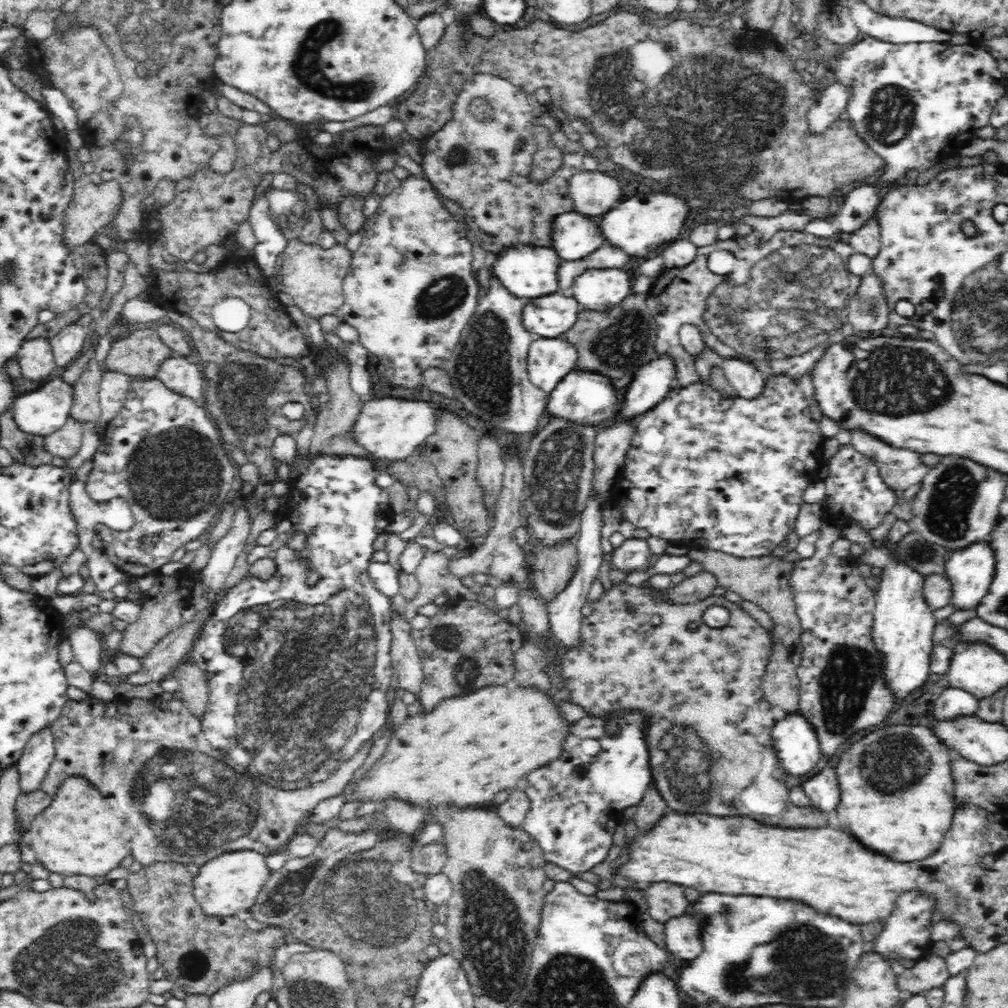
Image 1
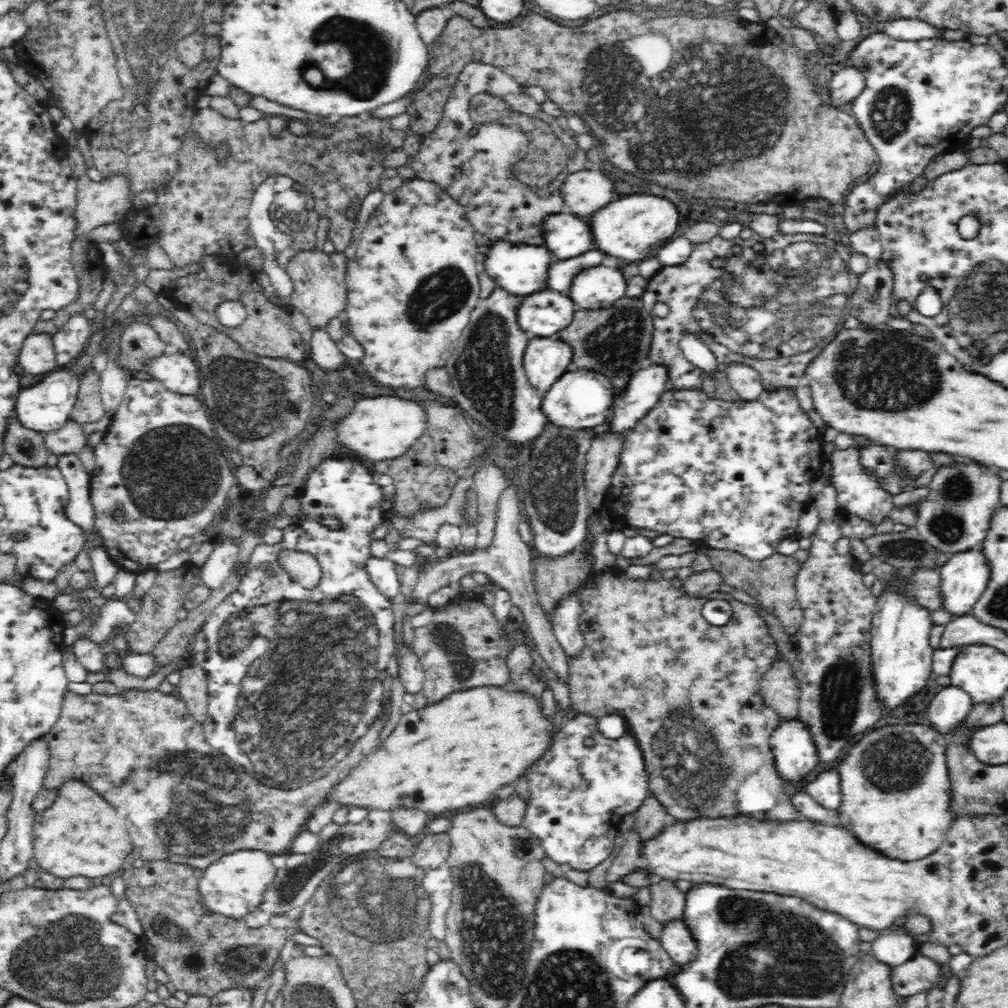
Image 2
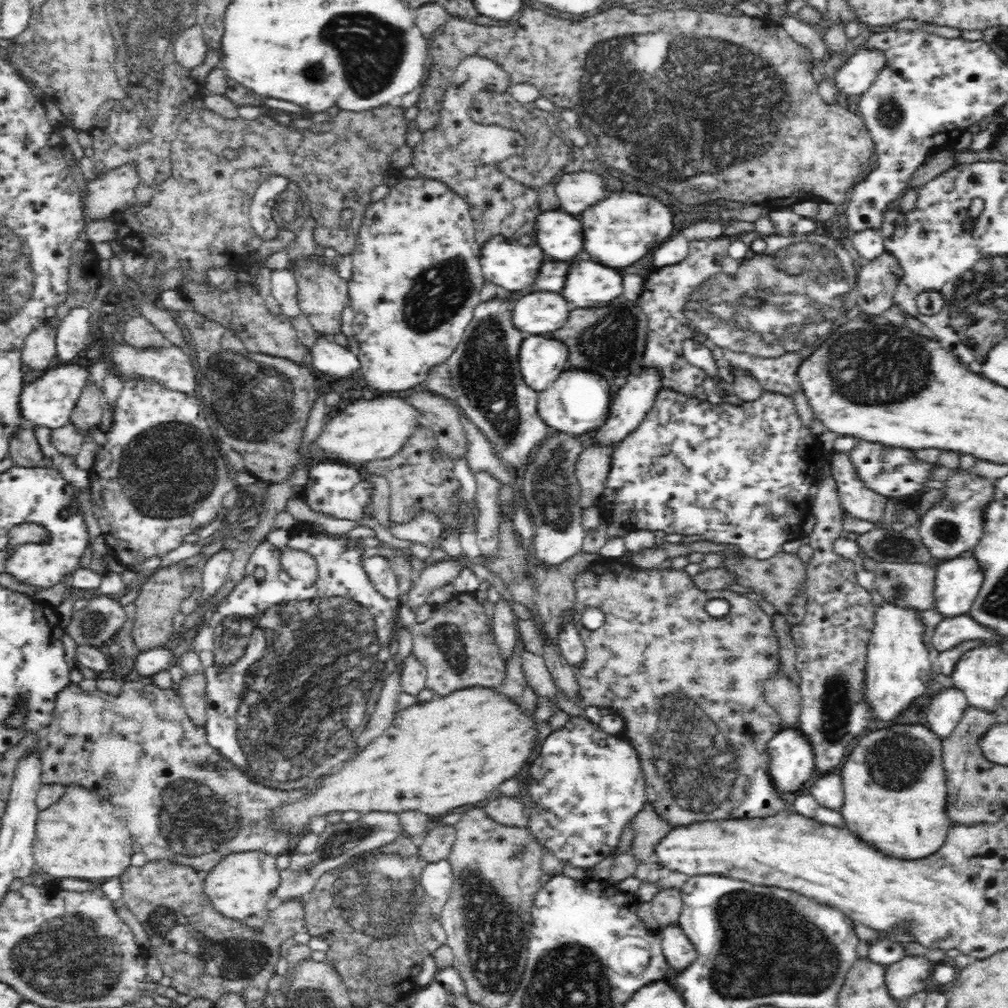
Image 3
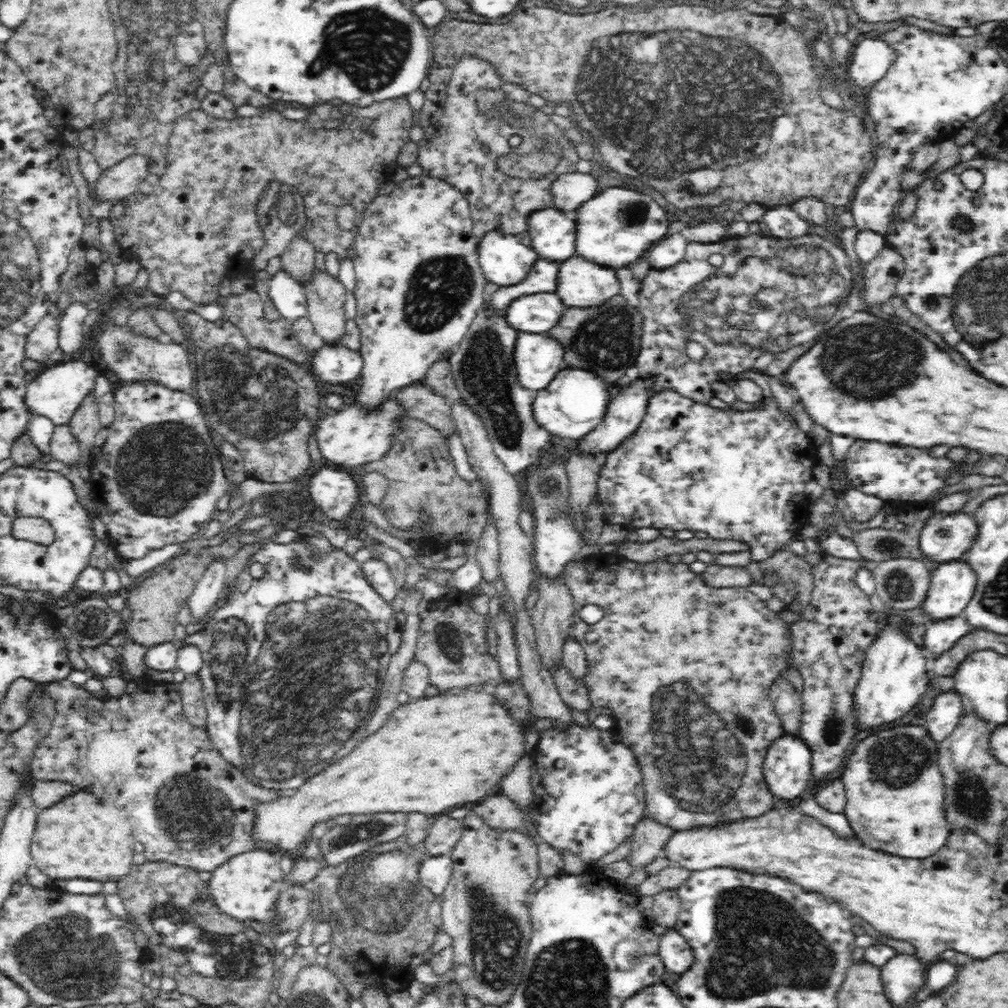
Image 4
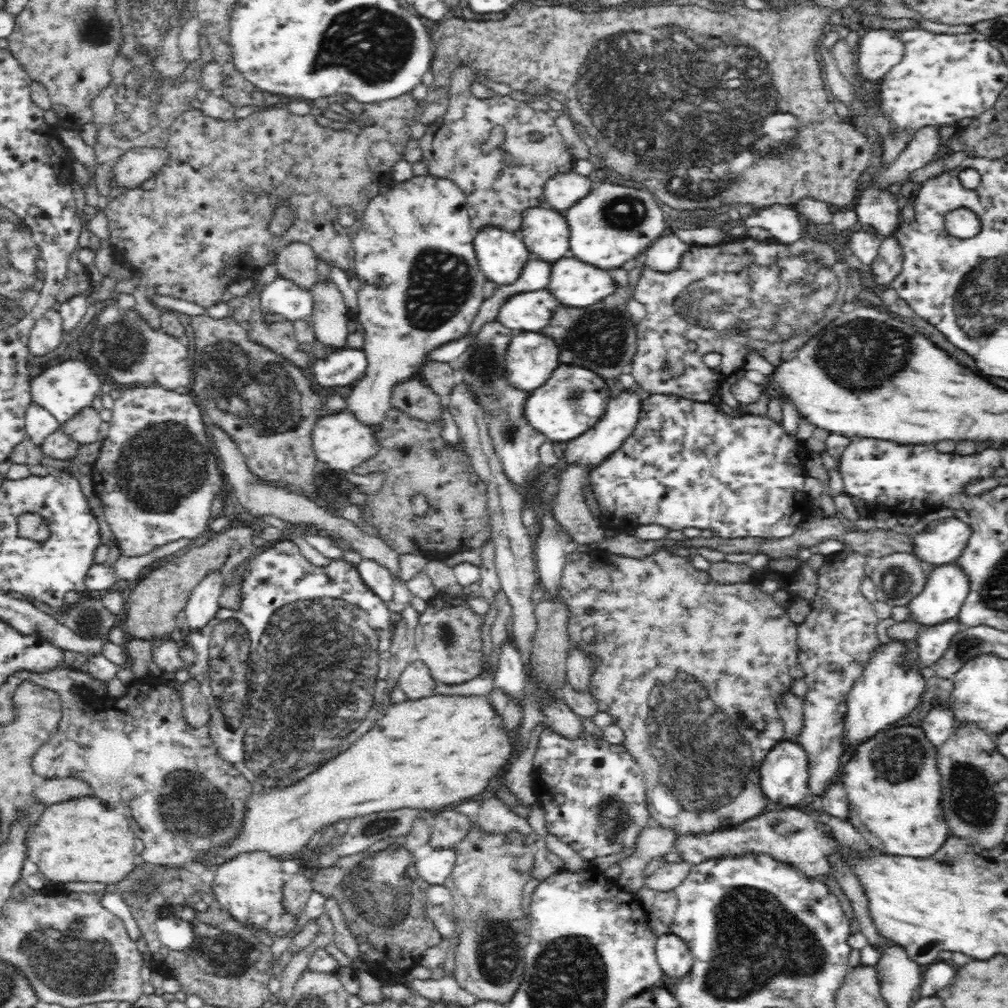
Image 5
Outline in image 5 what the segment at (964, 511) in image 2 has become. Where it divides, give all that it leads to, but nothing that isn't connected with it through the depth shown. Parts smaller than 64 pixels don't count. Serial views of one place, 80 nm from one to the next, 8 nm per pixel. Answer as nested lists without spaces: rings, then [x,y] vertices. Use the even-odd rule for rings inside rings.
[[[954,517],[932,521],[923,531],[911,538],[914,557],[926,564],[941,567],[962,554],[970,536],[967,523]]]

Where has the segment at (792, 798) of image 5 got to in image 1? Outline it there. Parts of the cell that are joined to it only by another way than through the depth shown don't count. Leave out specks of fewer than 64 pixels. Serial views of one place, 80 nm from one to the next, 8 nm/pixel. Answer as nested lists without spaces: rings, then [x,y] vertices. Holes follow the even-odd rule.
[[[802,714],[778,721],[771,732],[771,743],[785,776],[808,774],[820,760],[817,736]]]

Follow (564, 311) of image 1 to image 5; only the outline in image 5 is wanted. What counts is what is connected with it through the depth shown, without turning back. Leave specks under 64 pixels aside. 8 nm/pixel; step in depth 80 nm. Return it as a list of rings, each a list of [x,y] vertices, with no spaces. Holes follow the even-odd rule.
[[[546,288],[516,292],[506,296],[498,306],[496,322],[514,332],[539,332],[556,308],[556,302]]]

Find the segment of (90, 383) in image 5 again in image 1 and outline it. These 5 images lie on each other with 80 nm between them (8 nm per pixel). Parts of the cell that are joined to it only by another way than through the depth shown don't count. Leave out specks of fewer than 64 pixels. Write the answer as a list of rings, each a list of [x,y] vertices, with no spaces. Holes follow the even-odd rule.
[[[54,374],[44,380],[44,386],[17,396],[10,413],[20,428],[30,434],[39,434],[44,437],[66,424],[74,405],[74,396],[76,396],[76,384],[68,384],[64,378]]]

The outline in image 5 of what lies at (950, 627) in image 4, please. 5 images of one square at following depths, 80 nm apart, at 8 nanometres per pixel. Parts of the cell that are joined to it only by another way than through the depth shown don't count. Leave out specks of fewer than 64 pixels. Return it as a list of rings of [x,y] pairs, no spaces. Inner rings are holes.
[[[956,620],[946,621],[935,627],[922,628],[915,638],[918,646],[916,662],[920,668],[934,666],[942,658],[950,644],[950,638],[958,632]]]

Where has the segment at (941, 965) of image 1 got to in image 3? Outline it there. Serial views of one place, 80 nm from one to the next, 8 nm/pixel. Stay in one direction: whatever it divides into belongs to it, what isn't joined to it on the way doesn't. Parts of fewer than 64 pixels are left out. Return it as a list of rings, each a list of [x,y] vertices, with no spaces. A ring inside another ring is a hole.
[[[904,955],[884,970],[888,995],[895,1001],[904,1000],[931,986],[930,970],[934,964],[926,957]]]

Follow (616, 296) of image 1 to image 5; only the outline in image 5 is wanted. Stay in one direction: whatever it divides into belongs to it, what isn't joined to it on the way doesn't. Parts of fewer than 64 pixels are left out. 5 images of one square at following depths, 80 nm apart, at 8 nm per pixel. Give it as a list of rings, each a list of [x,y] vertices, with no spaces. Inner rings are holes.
[[[558,258],[550,263],[549,271],[546,291],[554,296],[555,302],[564,307],[584,308],[596,304],[618,287],[610,280],[608,271],[600,270],[590,264],[582,264],[575,258]]]

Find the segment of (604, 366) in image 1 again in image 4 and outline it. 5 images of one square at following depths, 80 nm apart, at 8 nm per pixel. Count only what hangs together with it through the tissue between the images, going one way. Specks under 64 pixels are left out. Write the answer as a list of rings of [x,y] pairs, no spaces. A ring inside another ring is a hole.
[[[614,294],[606,302],[588,308],[566,307],[558,323],[548,330],[548,337],[558,340],[564,351],[564,363],[573,368],[596,372],[607,382],[615,383],[635,364],[640,349],[642,315],[626,303],[622,295]]]

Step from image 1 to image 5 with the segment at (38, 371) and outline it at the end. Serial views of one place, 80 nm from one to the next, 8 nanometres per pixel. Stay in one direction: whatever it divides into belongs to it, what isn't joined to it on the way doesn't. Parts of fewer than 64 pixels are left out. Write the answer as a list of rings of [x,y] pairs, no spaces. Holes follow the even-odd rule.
[[[50,307],[41,318],[36,320],[36,324],[31,330],[30,354],[34,357],[41,357],[56,350],[62,343],[64,332],[61,312]]]

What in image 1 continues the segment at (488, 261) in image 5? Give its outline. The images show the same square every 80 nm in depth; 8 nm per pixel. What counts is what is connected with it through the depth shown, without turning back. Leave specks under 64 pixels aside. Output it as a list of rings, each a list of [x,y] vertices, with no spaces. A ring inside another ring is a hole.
[[[507,245],[495,253],[496,260],[488,268],[498,282],[510,292],[510,294],[521,299],[534,296],[542,296],[543,293],[556,292],[556,266],[561,261],[554,249],[534,245]]]

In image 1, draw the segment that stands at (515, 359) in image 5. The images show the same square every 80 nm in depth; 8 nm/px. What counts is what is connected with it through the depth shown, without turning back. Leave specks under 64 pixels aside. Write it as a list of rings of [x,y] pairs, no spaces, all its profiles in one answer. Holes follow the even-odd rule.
[[[535,337],[530,344],[526,369],[534,387],[550,394],[563,376],[576,367],[575,347],[563,338]]]

